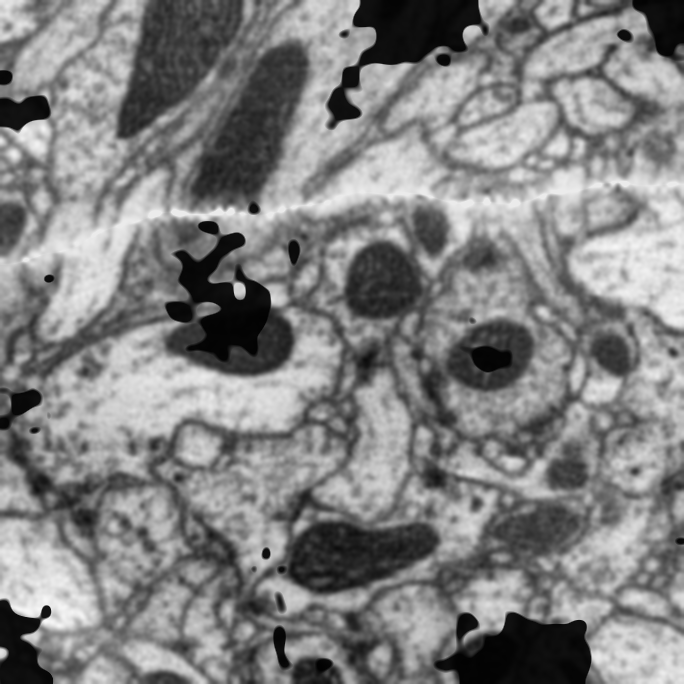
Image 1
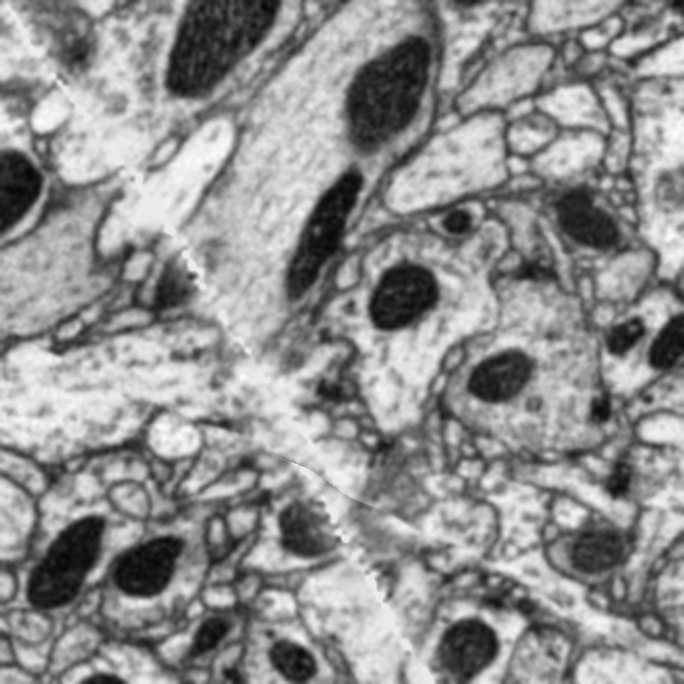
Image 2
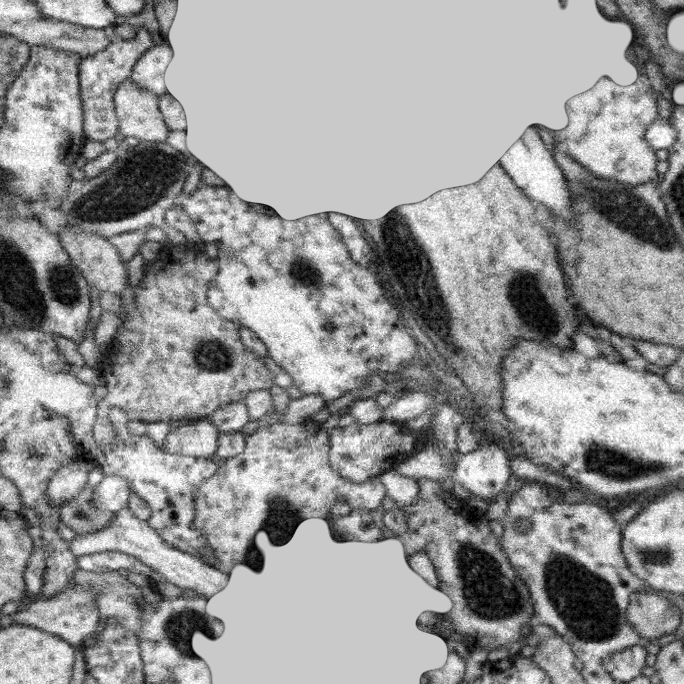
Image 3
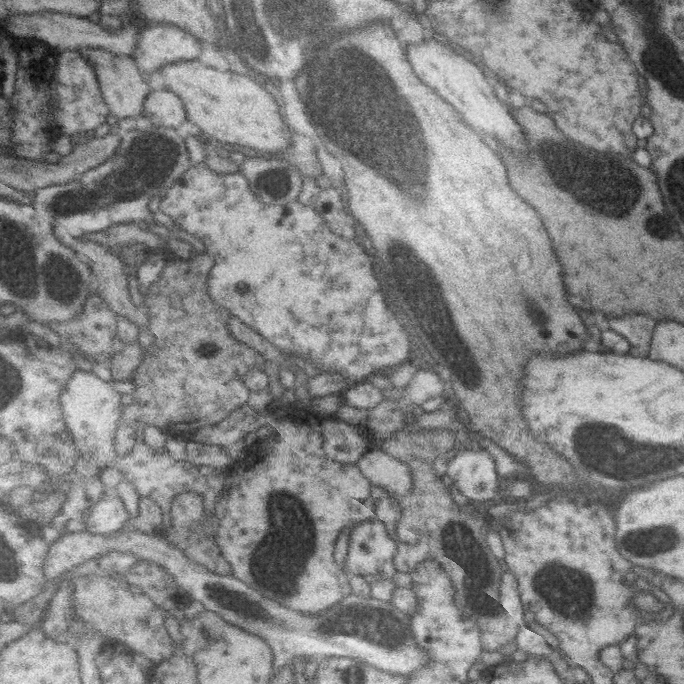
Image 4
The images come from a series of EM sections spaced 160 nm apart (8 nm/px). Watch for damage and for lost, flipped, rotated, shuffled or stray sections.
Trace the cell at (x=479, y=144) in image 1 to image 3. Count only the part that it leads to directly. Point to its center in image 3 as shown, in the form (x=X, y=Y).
(x=139, y=112)

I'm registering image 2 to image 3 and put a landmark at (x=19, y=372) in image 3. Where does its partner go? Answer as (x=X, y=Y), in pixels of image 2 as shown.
(x=682, y=409)

